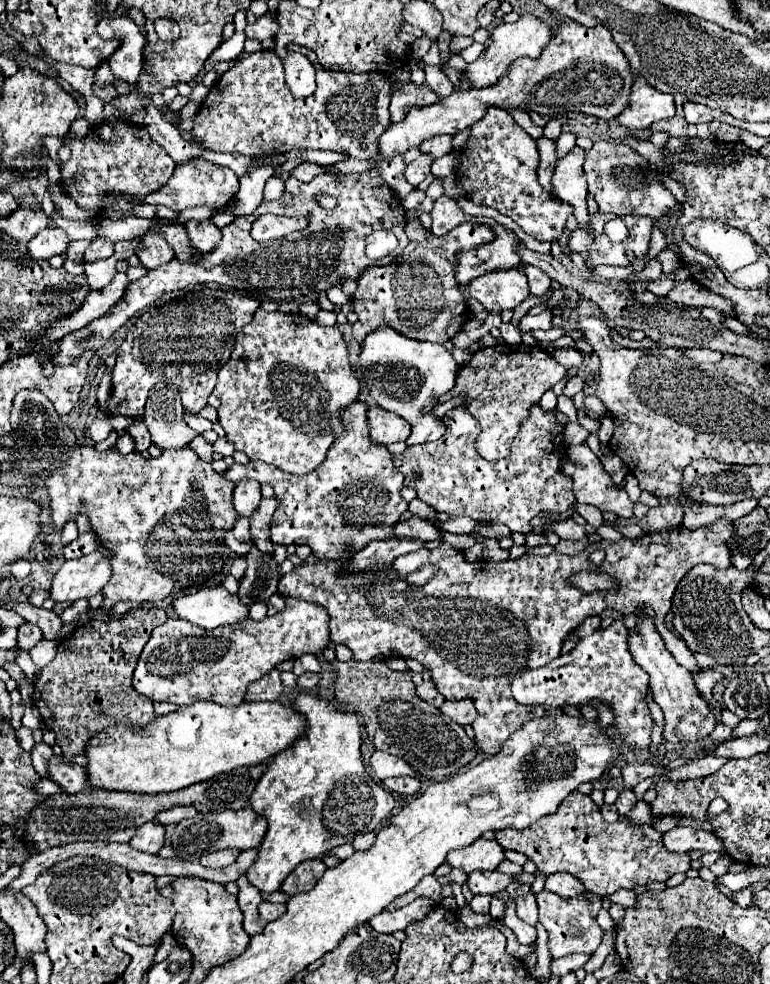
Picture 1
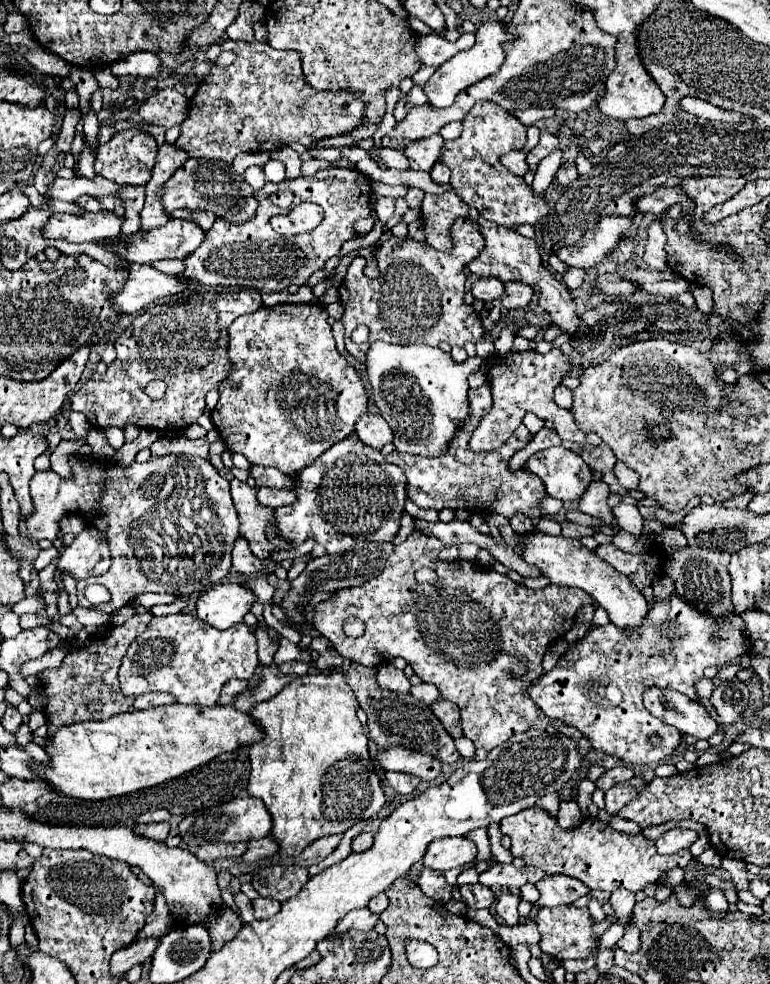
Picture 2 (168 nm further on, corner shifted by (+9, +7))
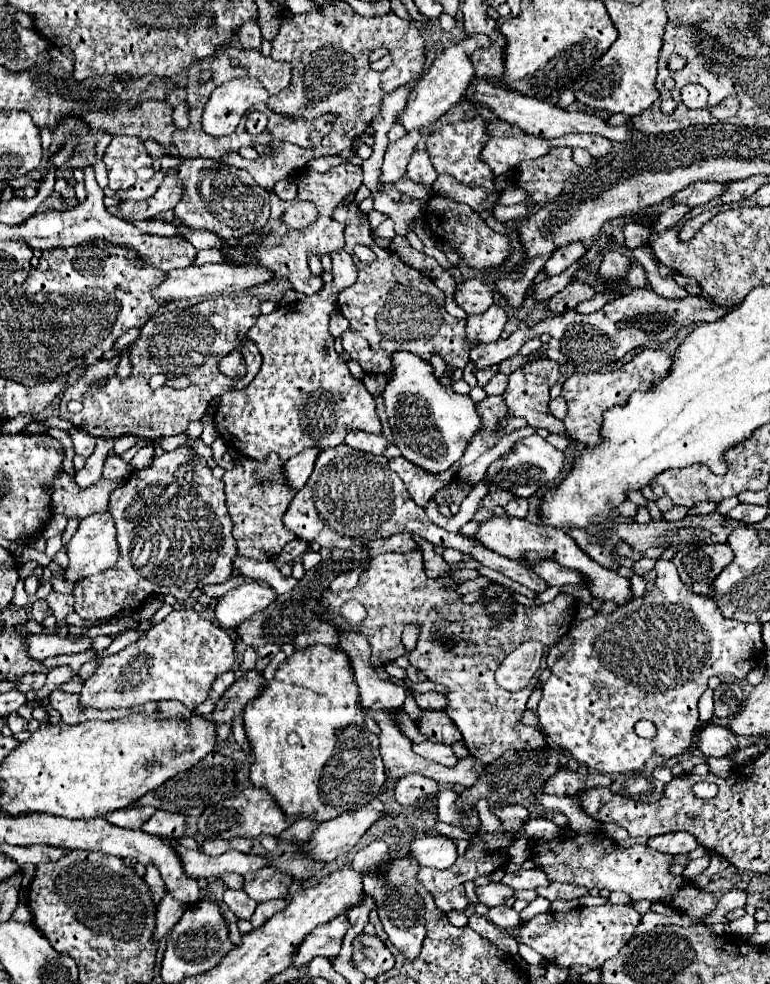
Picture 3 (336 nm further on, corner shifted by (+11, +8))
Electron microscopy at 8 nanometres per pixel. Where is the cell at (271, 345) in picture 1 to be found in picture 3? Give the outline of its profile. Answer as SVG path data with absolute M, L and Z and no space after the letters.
M344 249L332 253L332 271L334 281L324 285L316 295L306 297L300 303L278 307L268 315L260 315L256 325L248 331L248 341L252 341L262 355L262 367L248 387L220 395L220 405L214 413L214 425L218 435L240 457L264 461L270 453L276 453L280 455L280 459L288 461L310 447L330 449L344 443L344 437L350 429L380 433L380 421L372 395L360 379L352 377L350 369L346 367L346 361L336 353L334 337L328 331L328 319L330 313L337 308L339 293L356 283L358 273L352 257Z

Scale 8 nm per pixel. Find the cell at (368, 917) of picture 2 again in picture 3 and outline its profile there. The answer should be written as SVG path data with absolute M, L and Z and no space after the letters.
M346 913L338 915L336 919L328 921L326 925L316 927L312 931L312 935L308 935L304 939L304 943L300 945L300 949L296 951L294 965L304 965L316 955L322 955L322 957L328 957L328 959L332 955L338 955L342 939L344 939L348 929L350 929L350 919L348 919Z

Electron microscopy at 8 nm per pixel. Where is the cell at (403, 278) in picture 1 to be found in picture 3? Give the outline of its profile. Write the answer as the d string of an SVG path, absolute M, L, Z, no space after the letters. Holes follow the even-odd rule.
M360 211L358 215L360 215L360 223L354 223L354 225L346 225L344 231L344 239L345 239L344 250L352 256L354 263L356 263L356 267L358 267L358 281L356 281L356 283L354 283L352 287L348 287L348 289L344 289L344 291L342 291L340 295L338 295L338 309L340 309L340 311L342 311L342 315L344 315L344 317L346 317L348 321L350 321L350 327L348 327L348 331L344 331L344 333L342 333L342 347L344 347L344 351L346 351L348 355L350 355L350 359L354 359L354 361L358 361L358 363L362 365L362 369L364 369L366 373L386 373L386 371L390 369L390 353L392 353L392 351L412 351L412 353L416 353L418 357L422 357L422 359L426 359L426 361L428 361L428 359L432 357L432 353L440 353L440 357L442 357L442 359L444 359L446 363L450 363L450 365L452 365L452 367L456 367L456 369L458 369L458 367L460 367L460 369L464 369L464 365L466 365L466 363L468 363L468 359L470 359L470 357L468 357L468 355L470 355L470 349L468 349L468 339L464 339L464 327L466 327L466 319L456 319L456 317L452 317L452 315L448 315L448 311L444 309L444 299L446 299L446 295L444 295L444 291L442 291L442 289L438 289L438 287L434 285L434 281L432 281L430 277L426 277L424 273L420 273L420 271L416 271L416 269L412 269L412 267L408 267L408 265L406 265L406 263L404 263L404 261L402 261L402 259L400 259L400 257L396 255L396 253L392 253L390 249L380 249L380 247L374 245L374 241L372 241L372 227L370 227L370 223L368 223L368 215L366 215L364 211ZM358 244L368 245L368 247L372 247L372 245L374 245L374 247L372 247L372 251L376 253L376 259L374 259L372 263L368 263L368 265L364 265L364 263L362 263L362 261L360 261L360 259L356 257L356 255L353 252L353 249Z

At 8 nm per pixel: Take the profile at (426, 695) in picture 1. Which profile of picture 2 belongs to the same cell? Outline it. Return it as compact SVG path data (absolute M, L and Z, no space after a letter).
M424 682L418 684L418 686L412 686L410 694L412 694L416 700L424 702L424 704L432 704L432 702L436 702L436 700L440 698L438 688L436 688L436 686L430 686L430 684L424 684Z

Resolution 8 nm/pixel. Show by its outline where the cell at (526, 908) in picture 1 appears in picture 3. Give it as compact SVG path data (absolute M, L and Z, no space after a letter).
M498 905L498 907L492 907L488 911L488 919L496 925L496 927L512 927L520 921L518 913L512 909L512 907L506 907L506 905Z

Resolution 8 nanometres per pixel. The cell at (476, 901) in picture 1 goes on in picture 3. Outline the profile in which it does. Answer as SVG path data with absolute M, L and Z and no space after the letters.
M490 883L490 885L484 885L484 887L476 887L476 897L486 907L504 905L504 901L512 895L514 895L514 889L502 885L502 883Z

